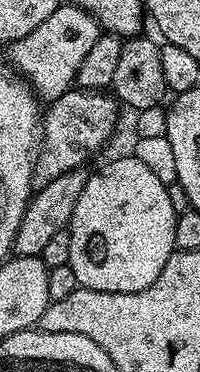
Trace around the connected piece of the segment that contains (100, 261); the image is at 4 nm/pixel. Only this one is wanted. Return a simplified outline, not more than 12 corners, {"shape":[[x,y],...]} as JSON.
{"shape":[[90,173],[67,227],[78,287],[137,292],[175,253],[169,186]]}

